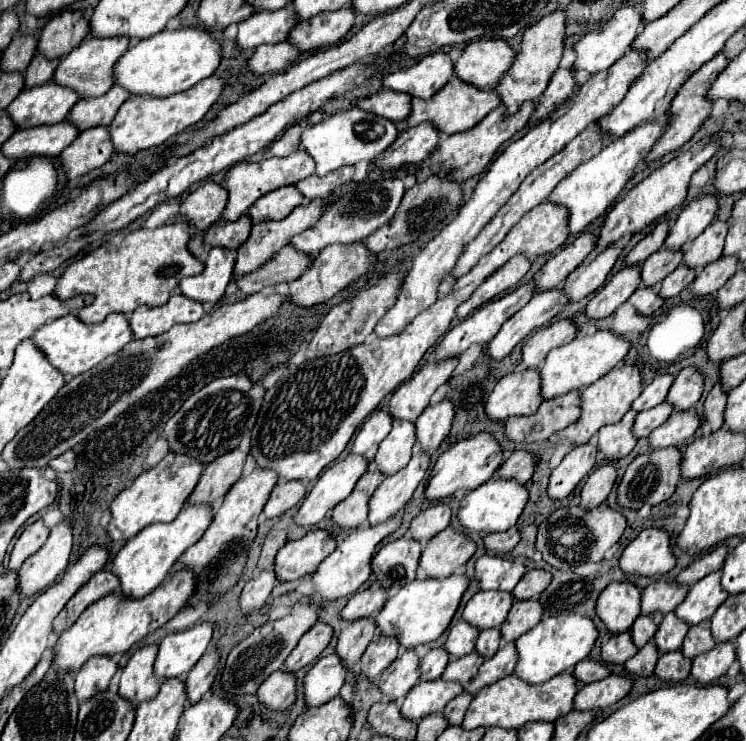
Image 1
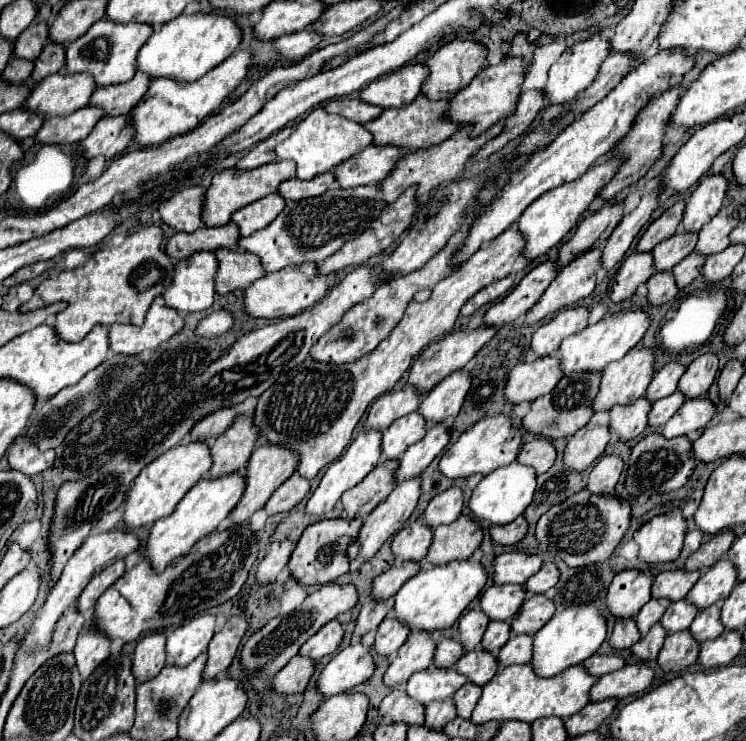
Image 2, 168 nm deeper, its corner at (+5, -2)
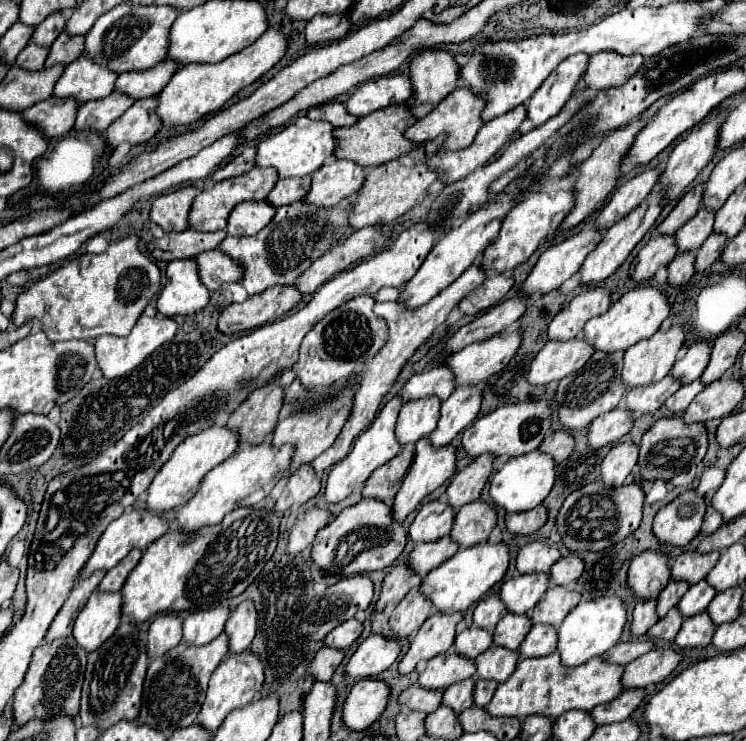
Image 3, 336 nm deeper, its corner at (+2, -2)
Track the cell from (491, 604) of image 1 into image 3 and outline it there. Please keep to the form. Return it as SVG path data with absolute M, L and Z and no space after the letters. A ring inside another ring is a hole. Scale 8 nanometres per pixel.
M548 573L516 575L502 585L500 597L510 613L528 613L548 591L550 583Z

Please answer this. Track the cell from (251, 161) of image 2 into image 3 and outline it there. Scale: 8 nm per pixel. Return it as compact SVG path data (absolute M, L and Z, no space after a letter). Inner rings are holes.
M242 147L224 167L218 167L212 173L212 181L222 181L222 179L232 179L238 175L244 175L246 171L254 169L254 147Z

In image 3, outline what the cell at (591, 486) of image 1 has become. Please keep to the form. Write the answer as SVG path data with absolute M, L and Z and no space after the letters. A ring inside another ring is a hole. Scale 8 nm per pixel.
M632 441L616 443L602 461L602 481L606 487L620 487L638 461L638 445Z

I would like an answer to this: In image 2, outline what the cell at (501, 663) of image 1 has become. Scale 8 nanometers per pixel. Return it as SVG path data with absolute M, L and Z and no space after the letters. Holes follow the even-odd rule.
M517 635L511 637L499 651L497 663L499 669L509 667L509 665L523 665L531 661L531 635Z

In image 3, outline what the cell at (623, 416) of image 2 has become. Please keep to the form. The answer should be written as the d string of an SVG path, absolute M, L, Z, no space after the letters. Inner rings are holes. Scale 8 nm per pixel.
M666 375L664 379L660 379L656 383L648 383L648 385L630 389L626 395L626 407L630 411L634 411L636 415L654 413L680 387L682 387L680 381L676 381L672 375Z

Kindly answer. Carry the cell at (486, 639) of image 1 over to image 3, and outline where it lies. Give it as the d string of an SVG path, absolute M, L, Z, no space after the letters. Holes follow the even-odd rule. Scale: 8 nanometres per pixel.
M508 613L506 617L500 619L500 623L494 629L494 645L518 651L522 639L528 635L530 629L532 629L532 623L528 615Z

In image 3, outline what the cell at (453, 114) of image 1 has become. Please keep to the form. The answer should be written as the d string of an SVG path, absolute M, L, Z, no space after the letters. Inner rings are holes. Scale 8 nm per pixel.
M390 105L390 107L378 109L362 119L358 119L352 127L342 127L342 129L334 131L334 139L336 139L334 157L354 161L360 167L382 165L390 159L398 159L400 155L410 151L410 147L416 147L416 143L410 143L404 137L406 127L410 127L414 121L416 119L410 115L410 111L404 105Z

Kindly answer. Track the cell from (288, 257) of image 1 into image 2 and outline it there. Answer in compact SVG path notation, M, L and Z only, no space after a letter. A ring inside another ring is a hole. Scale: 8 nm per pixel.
M219 249L215 251L215 255L219 259L219 275L215 279L219 295L229 295L235 289L245 289L253 281L267 275L259 255L253 253L247 255L245 251L239 249L235 251Z

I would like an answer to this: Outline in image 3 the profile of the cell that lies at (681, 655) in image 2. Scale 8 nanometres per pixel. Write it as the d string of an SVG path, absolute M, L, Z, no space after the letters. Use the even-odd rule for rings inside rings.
M700 611L698 615L686 619L676 635L676 643L682 649L690 649L690 647L704 647L712 641L712 635L716 631L716 625L712 623L708 611Z

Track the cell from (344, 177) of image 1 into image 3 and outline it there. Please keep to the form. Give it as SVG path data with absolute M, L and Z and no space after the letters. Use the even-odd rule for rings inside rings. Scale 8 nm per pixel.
M310 175L278 179L276 187L270 191L266 201L270 201L274 207L290 205L294 201L300 201L302 195L306 195L306 187L310 187Z

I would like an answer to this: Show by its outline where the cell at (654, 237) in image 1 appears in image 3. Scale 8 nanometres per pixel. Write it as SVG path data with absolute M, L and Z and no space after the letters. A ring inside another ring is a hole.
M696 185L692 187L680 201L678 205L670 211L670 215L658 225L658 233L660 235L674 235L688 219L692 219L702 203L702 195L704 195L704 185Z

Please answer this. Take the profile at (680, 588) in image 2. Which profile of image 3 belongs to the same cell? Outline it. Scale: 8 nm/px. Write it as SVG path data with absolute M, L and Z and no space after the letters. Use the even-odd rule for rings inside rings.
M684 551L672 563L672 579L686 579L690 585L694 585L712 571L718 557L718 551L710 551L706 555L700 555L698 551Z

